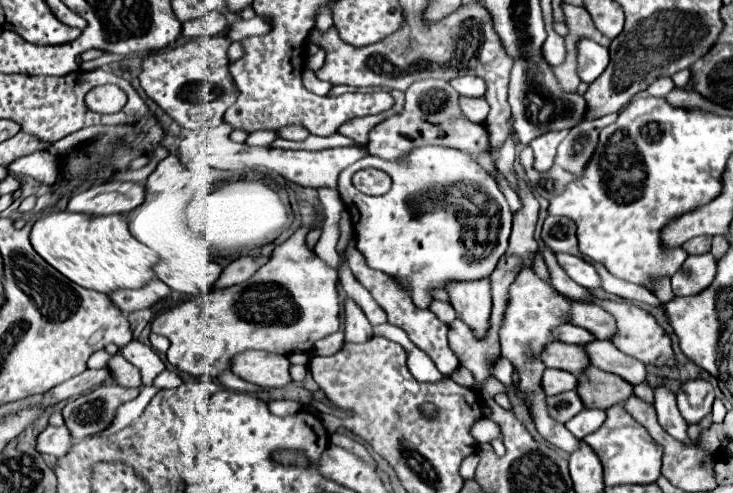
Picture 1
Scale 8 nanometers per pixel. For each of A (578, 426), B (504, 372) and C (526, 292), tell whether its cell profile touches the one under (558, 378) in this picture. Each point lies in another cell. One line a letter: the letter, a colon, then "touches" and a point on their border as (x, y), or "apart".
A: apart
B: apart
C: touches (541, 383)

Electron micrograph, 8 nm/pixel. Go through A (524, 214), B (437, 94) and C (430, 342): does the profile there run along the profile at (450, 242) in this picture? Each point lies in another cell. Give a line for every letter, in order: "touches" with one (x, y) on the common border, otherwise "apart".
A: touches (510, 232)
B: touches (422, 146)
C: touches (388, 275)

